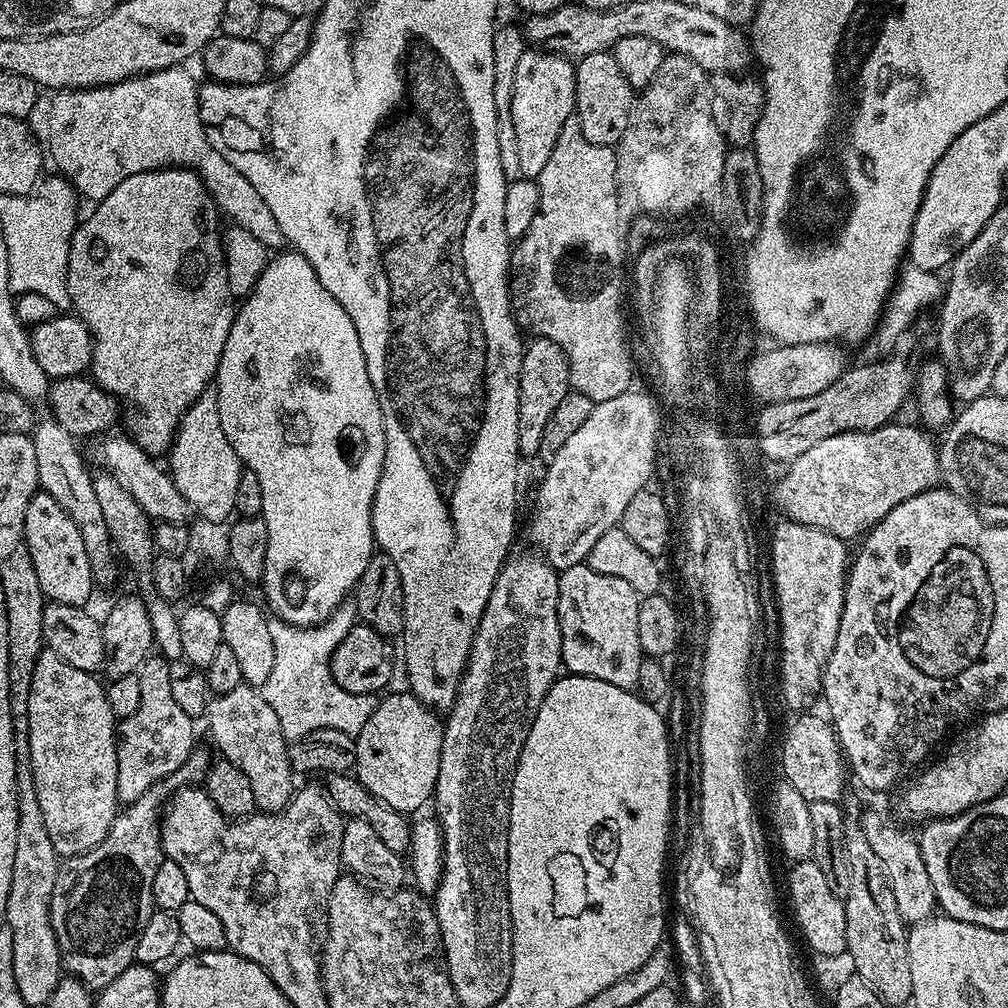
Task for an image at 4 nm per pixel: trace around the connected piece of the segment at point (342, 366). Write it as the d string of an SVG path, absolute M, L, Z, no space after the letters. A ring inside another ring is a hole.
M280 250L269 259L268 265L262 270L258 282L250 295L243 297L242 303L236 309L236 317L230 326L230 334L226 338L226 346L222 350L220 365L216 371L214 387L218 394L218 419L222 422L222 431L230 446L234 446L234 454L238 454L241 465L247 471L254 473L258 483L262 485L262 510L259 515L266 522L268 531L268 545L266 546L266 570L262 587L264 596L268 599L267 607L274 608L279 619L288 624L296 624L300 628L310 628L313 624L321 624L328 620L330 614L344 600L353 595L362 574L366 570L368 561L374 555L374 541L372 538L372 503L374 494L378 490L380 475L384 469L386 458L386 430L382 410L378 406L378 398L374 386L370 382L370 374L366 370L366 358L362 354L362 342L358 342L358 330L354 322L350 322L350 314L342 310L342 306L322 286L314 266L295 250ZM291 572L297 572L304 579L304 601L301 604L288 604L284 597L284 579Z

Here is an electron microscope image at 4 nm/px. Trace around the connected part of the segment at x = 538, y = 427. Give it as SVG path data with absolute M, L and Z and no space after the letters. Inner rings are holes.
M532 338L529 341L520 363L516 390L516 447L521 457L535 457L539 453L546 422L550 422L550 414L554 414L558 402L562 402L570 390L570 370L564 351L554 342L543 338Z

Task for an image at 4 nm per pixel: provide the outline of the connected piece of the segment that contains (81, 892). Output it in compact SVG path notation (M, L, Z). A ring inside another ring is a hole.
M193 750L188 756L188 761L178 770L174 770L174 774L150 786L150 790L146 790L142 798L117 811L106 838L102 838L102 842L94 846L94 850L81 856L67 857L66 866L61 867L50 902L50 922L58 938L63 971L69 977L82 981L85 988L99 990L110 986L110 982L114 982L114 978L118 978L122 970L132 967L136 958L138 934L142 934L142 926L146 926L154 911L152 902L154 874L160 863L166 859L164 847L160 845L162 813L176 789L199 785L209 767L210 756L200 750Z

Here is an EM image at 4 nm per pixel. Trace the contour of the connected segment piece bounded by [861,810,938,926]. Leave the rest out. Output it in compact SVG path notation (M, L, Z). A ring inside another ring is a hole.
M865 811L861 818L861 826L871 849L882 858L883 865L886 866L885 874L894 892L898 914L901 915L905 925L915 926L921 924L923 920L932 919L938 905L934 882L930 882L930 874L926 874L926 862L922 862L919 839L913 833L911 836L906 829L892 824L891 818L884 812Z

